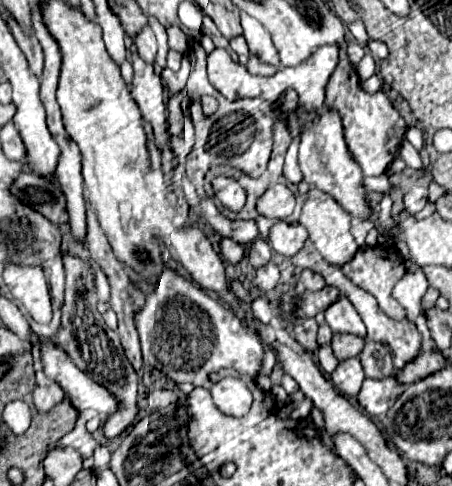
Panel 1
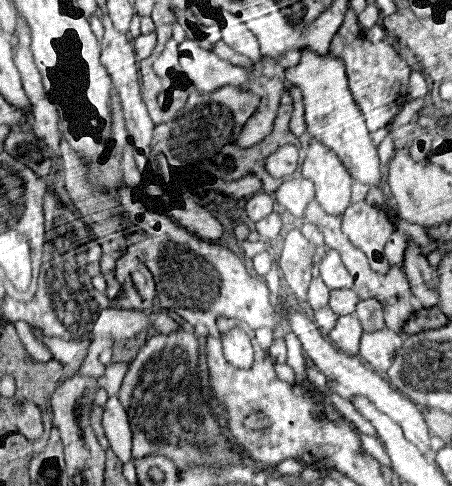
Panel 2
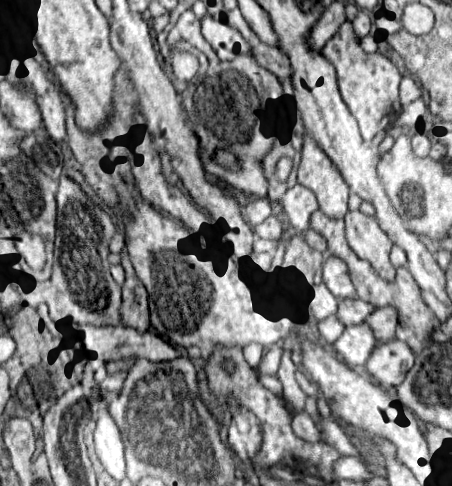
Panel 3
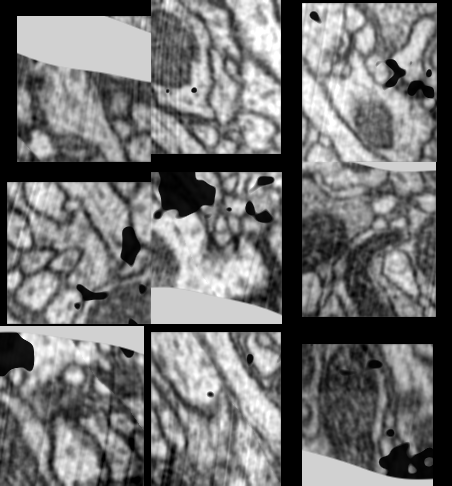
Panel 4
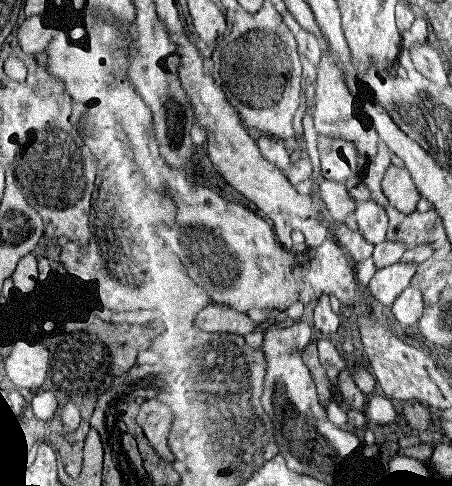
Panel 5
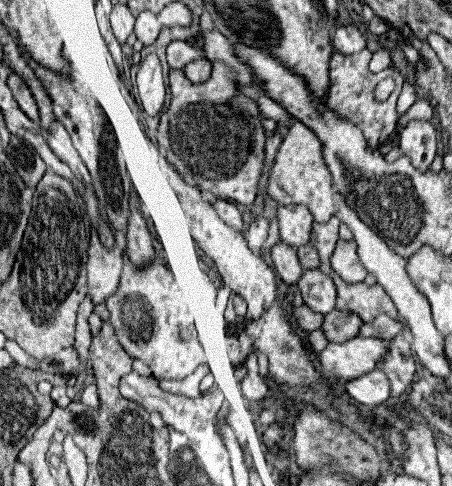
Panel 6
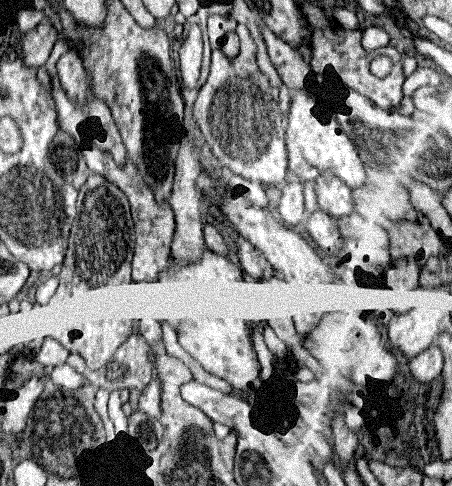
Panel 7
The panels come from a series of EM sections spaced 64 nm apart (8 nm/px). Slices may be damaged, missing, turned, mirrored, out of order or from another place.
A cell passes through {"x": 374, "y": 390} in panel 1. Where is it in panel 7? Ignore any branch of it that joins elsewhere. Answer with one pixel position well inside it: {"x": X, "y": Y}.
{"x": 431, "y": 365}

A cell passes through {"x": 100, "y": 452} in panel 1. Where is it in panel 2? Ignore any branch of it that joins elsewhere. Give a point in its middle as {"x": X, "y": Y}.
{"x": 114, "y": 375}

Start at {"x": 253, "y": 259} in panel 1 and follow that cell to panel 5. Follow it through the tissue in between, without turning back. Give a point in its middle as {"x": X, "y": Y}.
{"x": 276, "y": 154}

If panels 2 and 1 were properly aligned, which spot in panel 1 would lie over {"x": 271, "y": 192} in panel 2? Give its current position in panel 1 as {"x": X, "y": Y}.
{"x": 273, "y": 235}

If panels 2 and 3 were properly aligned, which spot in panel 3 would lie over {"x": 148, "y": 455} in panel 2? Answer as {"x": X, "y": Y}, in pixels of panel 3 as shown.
{"x": 141, "y": 470}

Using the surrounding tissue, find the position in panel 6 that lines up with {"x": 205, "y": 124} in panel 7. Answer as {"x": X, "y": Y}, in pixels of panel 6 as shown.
{"x": 172, "y": 146}

